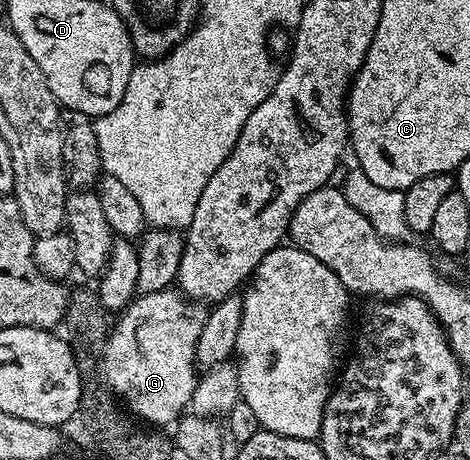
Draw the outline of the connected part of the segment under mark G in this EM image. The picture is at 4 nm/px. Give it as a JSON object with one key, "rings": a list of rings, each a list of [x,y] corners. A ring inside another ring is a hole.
{"rings":[[[175,289],[157,293],[136,294],[119,316],[114,320],[103,350],[101,374],[110,390],[121,400],[124,408],[136,420],[156,428],[174,424],[190,408],[193,389],[197,382],[197,339],[207,320],[207,311],[196,300]]]}

